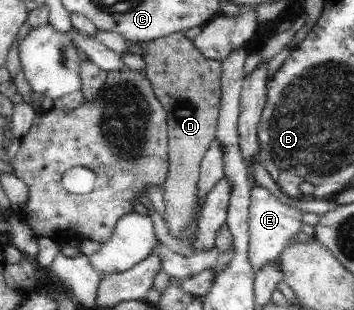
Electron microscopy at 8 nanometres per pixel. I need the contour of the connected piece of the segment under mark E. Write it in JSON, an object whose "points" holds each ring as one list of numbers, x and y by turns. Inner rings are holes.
{"points":[[258,184,251,189,251,203,249,206,249,250,248,255,254,271,265,267,269,261,280,258,284,249,296,241,297,234,301,231,302,216,304,212,283,204,278,198]]}

